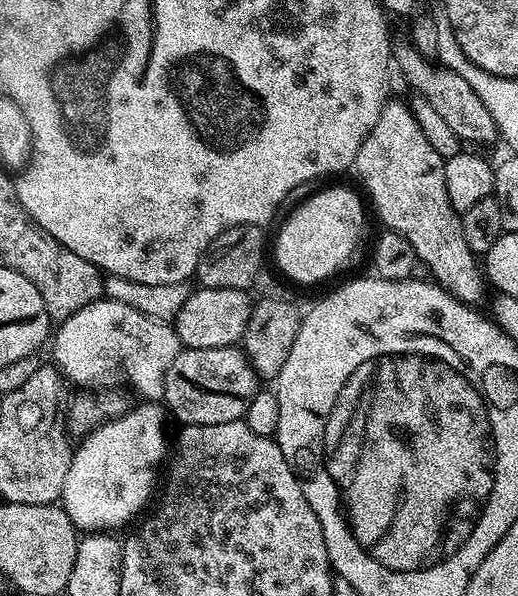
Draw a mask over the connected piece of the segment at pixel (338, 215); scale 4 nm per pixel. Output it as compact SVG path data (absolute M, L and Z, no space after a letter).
M322 189L314 193L303 205L298 205L286 217L278 238L272 241L272 257L278 260L278 265L294 281L303 281L310 285L313 281L322 281L330 277L350 256L362 237L362 224L366 217L362 214L362 201L350 189Z

